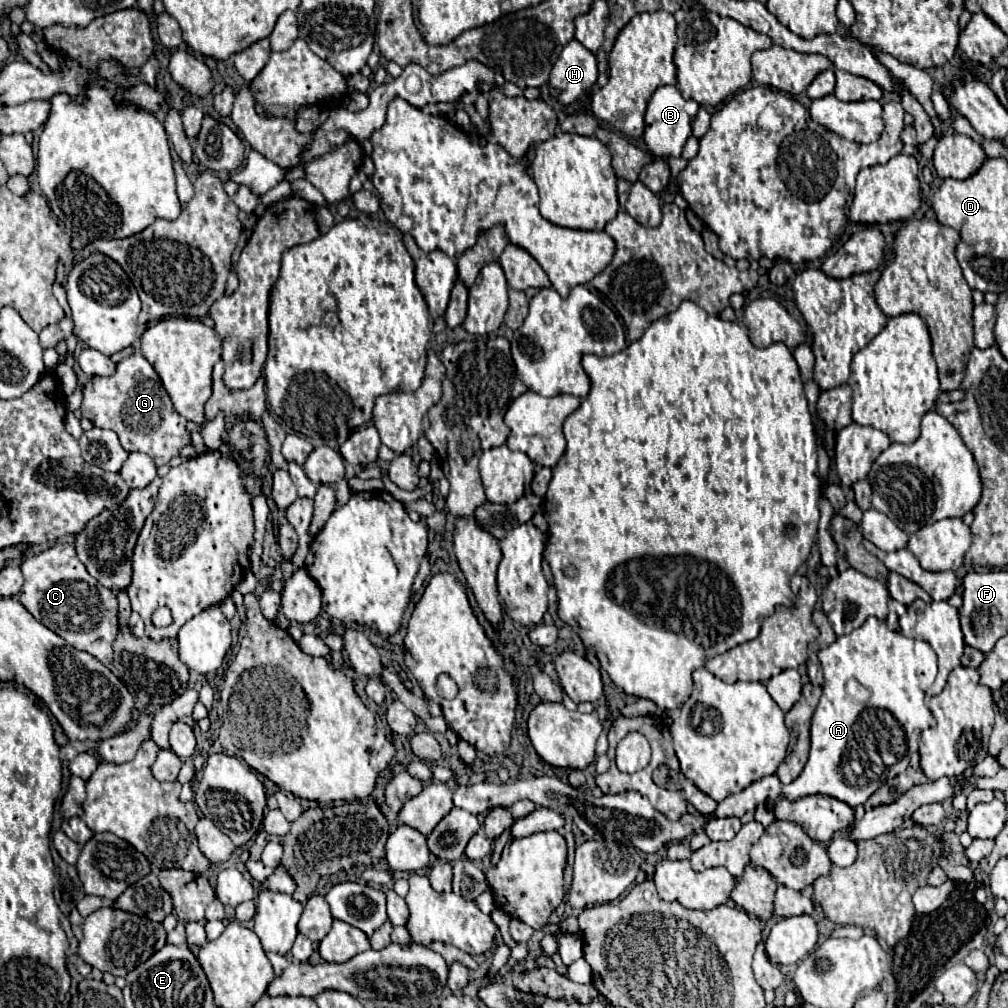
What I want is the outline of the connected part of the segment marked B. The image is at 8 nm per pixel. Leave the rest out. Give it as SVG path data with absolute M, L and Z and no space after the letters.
M662 85L654 91L648 109L646 109L646 131L644 143L648 153L654 157L680 157L684 143L692 135L692 123L696 119L700 105L692 99L684 99L674 85Z

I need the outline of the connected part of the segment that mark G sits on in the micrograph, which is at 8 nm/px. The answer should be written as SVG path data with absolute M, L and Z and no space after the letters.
M134 351L116 365L116 371L108 377L92 377L84 385L82 417L90 419L94 427L112 429L118 433L120 443L126 451L140 451L154 459L154 463L166 465L184 445L190 443L186 419L178 415L172 401L156 373L140 351Z

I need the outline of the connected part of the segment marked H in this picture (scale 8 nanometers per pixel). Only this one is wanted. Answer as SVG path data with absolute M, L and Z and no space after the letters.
M572 39L552 65L548 83L562 105L574 105L582 101L596 85L596 77L596 57Z

